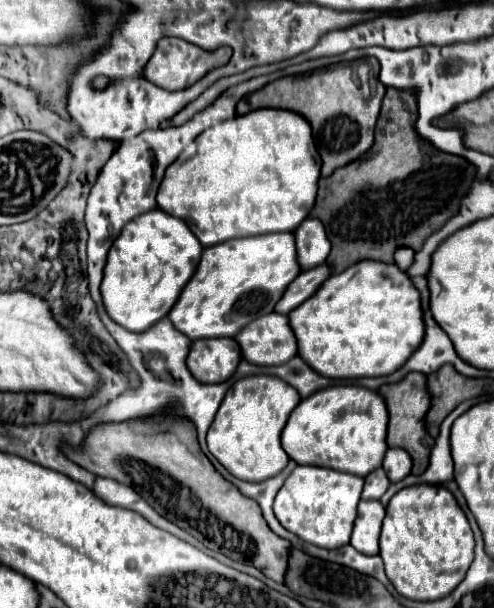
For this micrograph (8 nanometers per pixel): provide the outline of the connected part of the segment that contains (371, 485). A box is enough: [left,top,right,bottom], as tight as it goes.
[362,468,390,500]

